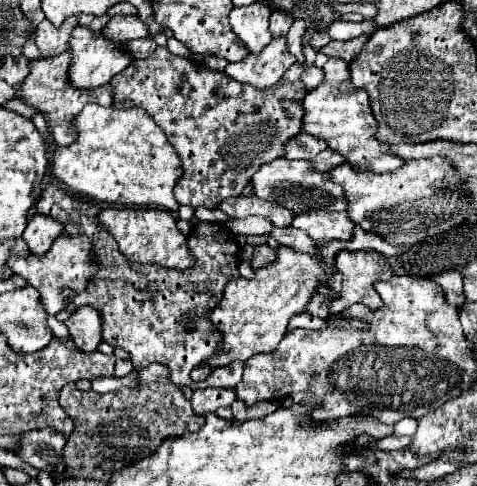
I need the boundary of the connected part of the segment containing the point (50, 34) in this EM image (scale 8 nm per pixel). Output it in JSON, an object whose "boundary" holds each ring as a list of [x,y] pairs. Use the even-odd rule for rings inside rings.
{"boundary":[[[68,16],[68,20],[64,20],[64,24],[58,28],[52,26],[48,20],[40,22],[34,32],[34,42],[36,42],[40,54],[50,58],[50,56],[64,52],[68,48],[68,38],[70,38],[70,32],[74,30],[74,26],[76,26],[76,16]]]}

